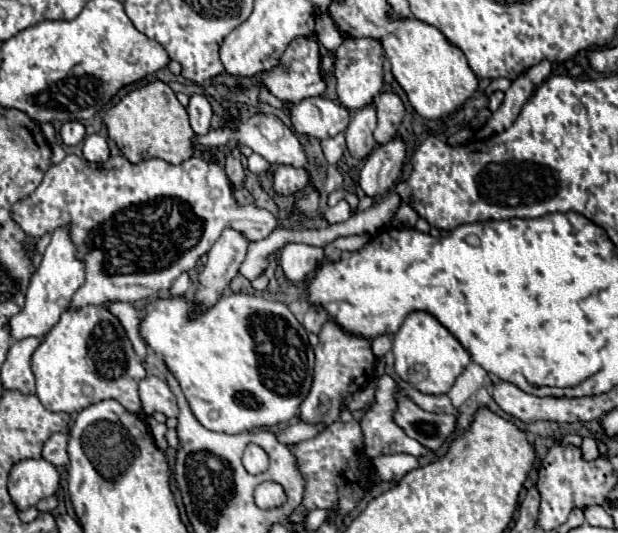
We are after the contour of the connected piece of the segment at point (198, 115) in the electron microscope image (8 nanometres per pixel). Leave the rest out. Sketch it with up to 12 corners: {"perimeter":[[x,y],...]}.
{"perimeter":[[193,94],[187,106],[193,132],[205,136],[211,128],[207,98]]}

